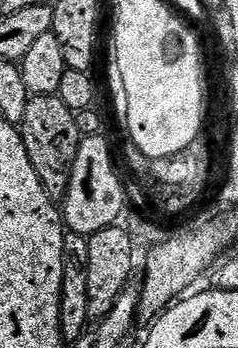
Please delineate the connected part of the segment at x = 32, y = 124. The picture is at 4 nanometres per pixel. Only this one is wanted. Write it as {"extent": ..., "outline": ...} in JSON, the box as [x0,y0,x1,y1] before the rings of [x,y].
{"extent":[18,94,81,200],"outline":[[[34,94],[28,99],[26,116],[22,116],[18,129],[26,144],[30,164],[34,164],[38,180],[42,180],[42,188],[46,188],[53,200],[64,199],[68,195],[70,176],[81,140],[75,113],[66,108],[66,104],[62,104],[55,94]]]}

